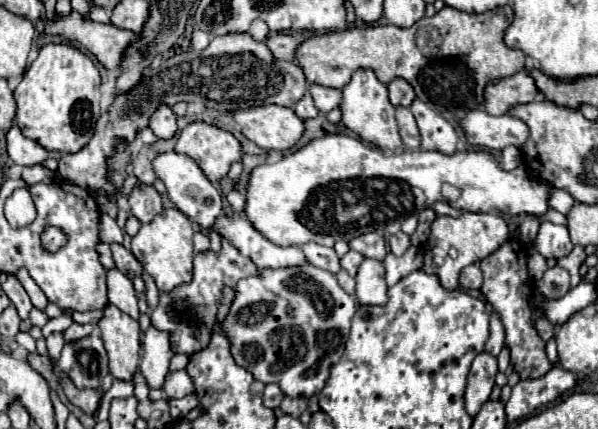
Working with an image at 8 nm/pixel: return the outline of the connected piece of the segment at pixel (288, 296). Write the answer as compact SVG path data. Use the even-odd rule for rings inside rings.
M304 263L288 269L260 269L256 277L238 281L230 311L216 327L228 339L234 361L256 381L276 383L288 397L308 399L320 393L330 367L342 357L354 313L356 299L338 285L334 275Z

